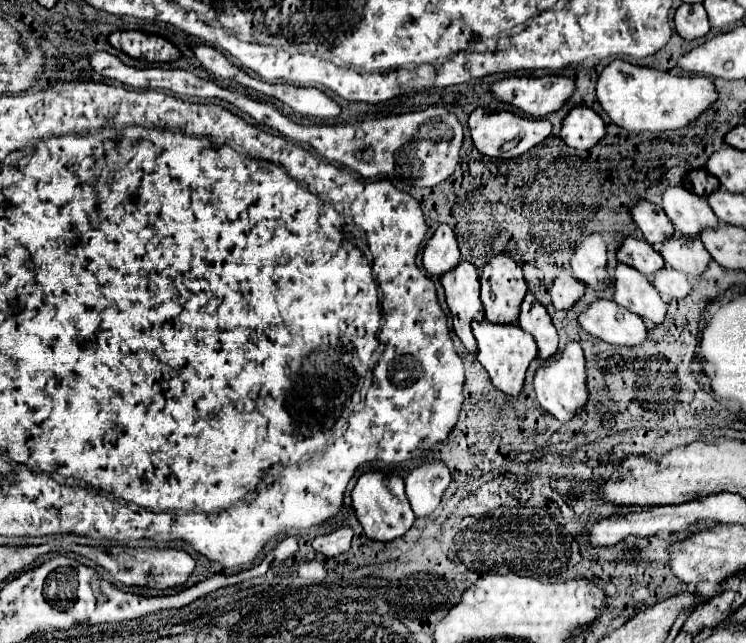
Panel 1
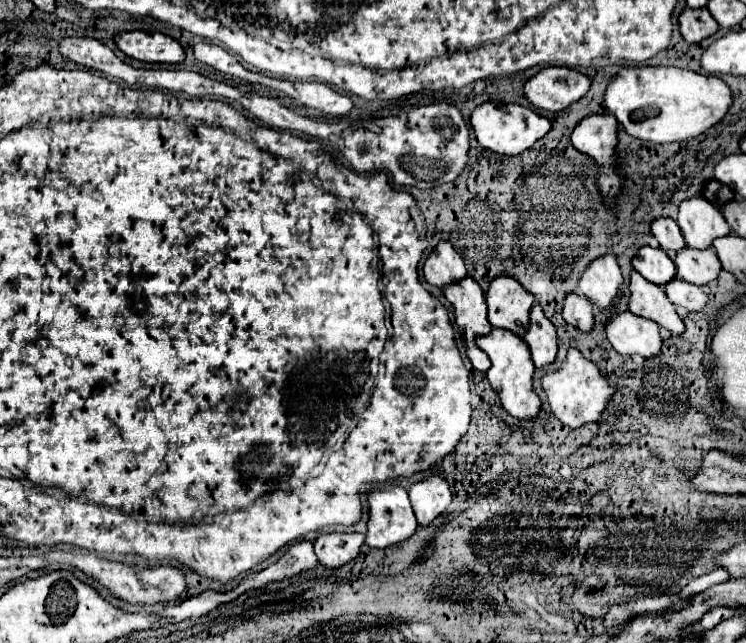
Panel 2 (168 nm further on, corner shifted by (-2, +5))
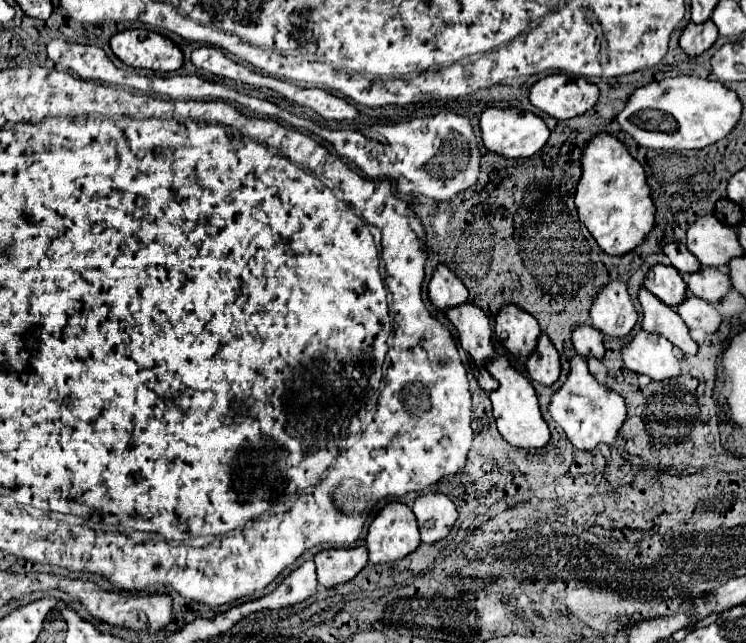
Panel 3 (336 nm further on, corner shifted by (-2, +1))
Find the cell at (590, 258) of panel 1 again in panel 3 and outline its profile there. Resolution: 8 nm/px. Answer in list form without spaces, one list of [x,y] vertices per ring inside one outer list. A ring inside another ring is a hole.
[[[609,281],[593,297],[589,309],[591,323],[605,335],[625,337],[637,323],[637,311],[623,281]]]

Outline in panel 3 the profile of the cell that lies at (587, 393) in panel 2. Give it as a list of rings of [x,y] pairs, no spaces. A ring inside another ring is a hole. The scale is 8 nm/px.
[[[575,355],[571,359],[567,381],[551,397],[549,413],[577,449],[595,449],[599,443],[611,445],[615,441],[615,435],[625,419],[625,401],[617,391],[599,385],[599,381],[587,371],[587,363]]]

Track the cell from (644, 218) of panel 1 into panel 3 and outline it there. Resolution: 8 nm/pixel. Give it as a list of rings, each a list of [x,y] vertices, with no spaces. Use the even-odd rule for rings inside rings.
[[[671,241],[663,247],[663,253],[669,257],[671,265],[679,271],[679,273],[693,273],[697,271],[701,265],[699,261],[691,255],[691,251],[681,243],[681,241]]]

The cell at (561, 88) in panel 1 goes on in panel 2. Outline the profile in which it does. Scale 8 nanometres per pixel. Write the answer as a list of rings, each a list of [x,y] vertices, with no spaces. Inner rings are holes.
[[[545,67],[531,77],[523,91],[525,97],[539,109],[557,113],[579,101],[591,87],[591,81],[569,67]]]

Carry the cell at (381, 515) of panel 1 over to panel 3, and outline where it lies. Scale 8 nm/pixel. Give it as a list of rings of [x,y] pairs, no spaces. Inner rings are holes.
[[[399,501],[387,503],[375,515],[365,541],[371,563],[403,559],[421,543],[413,511]]]

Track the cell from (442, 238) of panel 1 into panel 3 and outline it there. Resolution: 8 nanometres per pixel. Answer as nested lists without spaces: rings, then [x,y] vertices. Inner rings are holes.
[[[443,263],[437,265],[431,281],[429,281],[429,299],[437,309],[455,307],[467,301],[467,287],[459,277]]]

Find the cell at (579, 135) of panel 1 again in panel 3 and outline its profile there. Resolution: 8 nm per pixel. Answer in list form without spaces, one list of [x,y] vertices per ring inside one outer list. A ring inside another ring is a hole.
[[[599,133],[599,137],[593,137],[585,145],[581,165],[583,175],[575,193],[579,219],[589,227],[591,235],[605,253],[623,255],[633,251],[647,237],[651,225],[655,223],[655,205],[649,195],[643,167],[611,133]]]

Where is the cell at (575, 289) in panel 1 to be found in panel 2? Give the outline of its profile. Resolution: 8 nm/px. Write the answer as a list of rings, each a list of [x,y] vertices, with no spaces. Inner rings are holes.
[[[567,295],[563,307],[563,319],[579,331],[589,333],[593,329],[593,305],[583,295]]]

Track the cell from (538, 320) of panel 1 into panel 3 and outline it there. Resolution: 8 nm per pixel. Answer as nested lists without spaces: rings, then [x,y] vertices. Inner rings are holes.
[[[545,333],[539,335],[539,345],[535,347],[535,353],[531,357],[527,357],[525,369],[527,369],[531,379],[535,379],[543,385],[551,385],[551,383],[557,381],[559,371],[561,371],[559,353],[551,345],[551,341]]]

